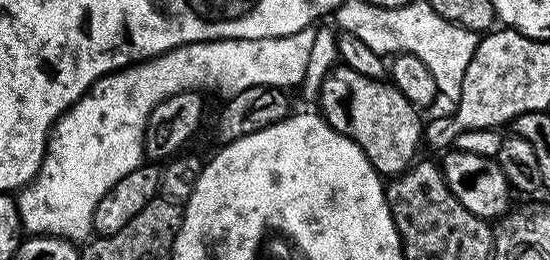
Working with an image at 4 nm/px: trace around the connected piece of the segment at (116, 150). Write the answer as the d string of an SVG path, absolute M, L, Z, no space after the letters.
M308 27L293 31L293 35L270 37L269 39L221 39L220 41L198 41L165 51L161 55L141 61L115 73L106 73L91 85L91 90L77 103L73 103L59 116L47 139L47 150L39 168L39 174L23 187L18 194L19 214L24 230L32 236L63 237L76 243L86 240L92 234L92 215L97 203L129 171L144 164L143 140L145 123L149 123L149 114L153 107L169 95L184 91L208 91L220 89L223 95L240 93L248 87L277 87L284 91L302 86L305 71L308 70L309 54L312 53L315 29Z

